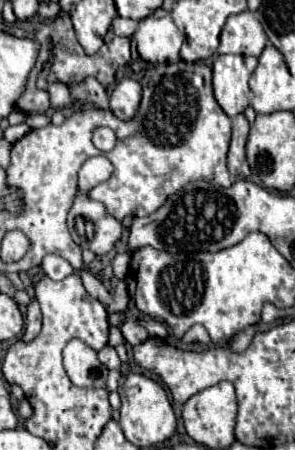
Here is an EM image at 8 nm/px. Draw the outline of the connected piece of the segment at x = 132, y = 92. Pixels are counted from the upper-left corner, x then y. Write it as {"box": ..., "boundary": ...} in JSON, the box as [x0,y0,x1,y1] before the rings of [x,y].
{"box":[110,77,142,119],"boundary":[[[124,77],[116,81],[116,85],[110,89],[110,109],[120,119],[132,119],[134,111],[140,105],[140,95],[142,95],[140,83],[130,77]]]}

